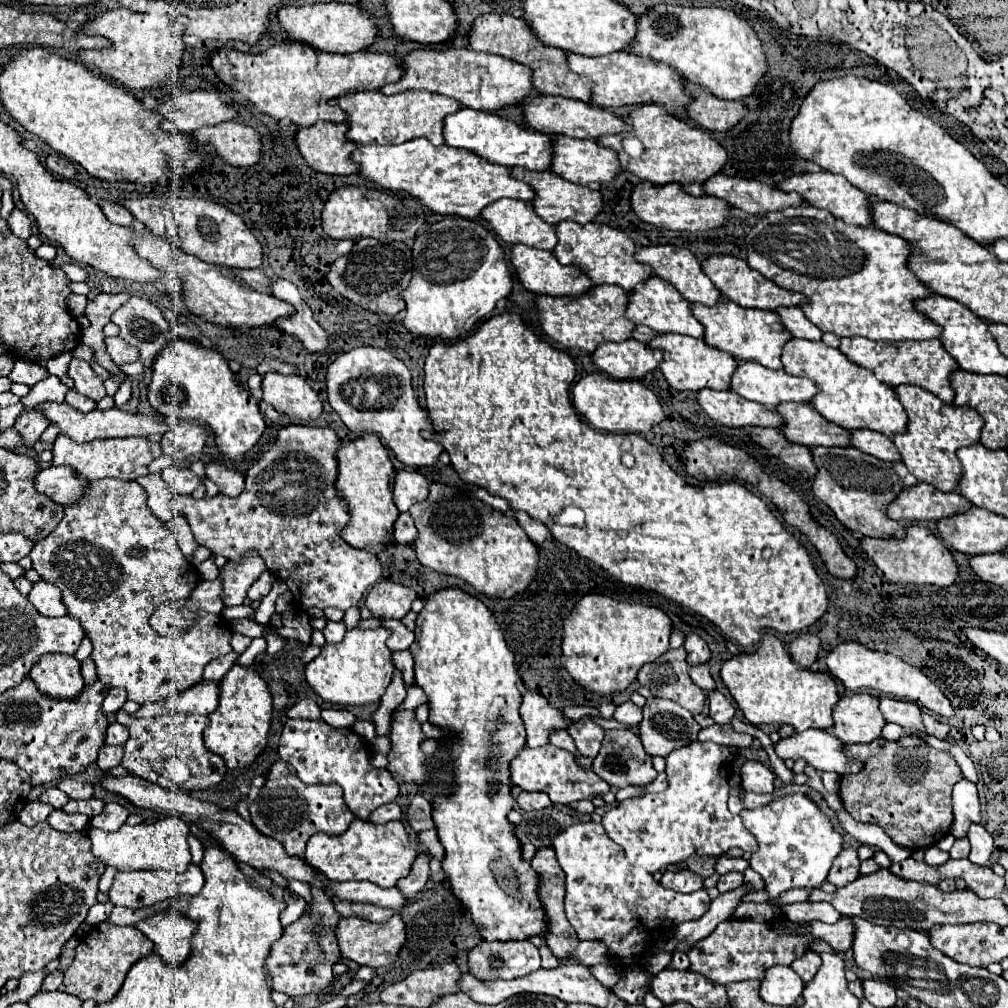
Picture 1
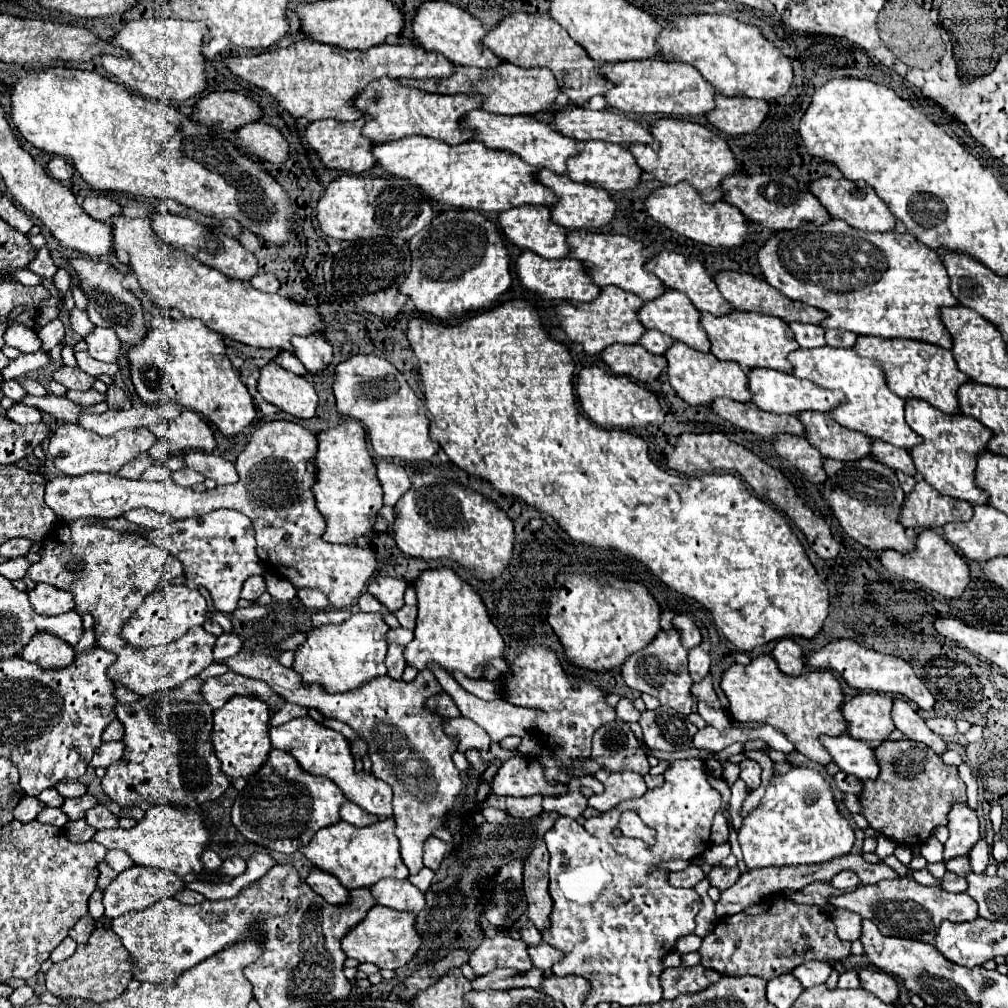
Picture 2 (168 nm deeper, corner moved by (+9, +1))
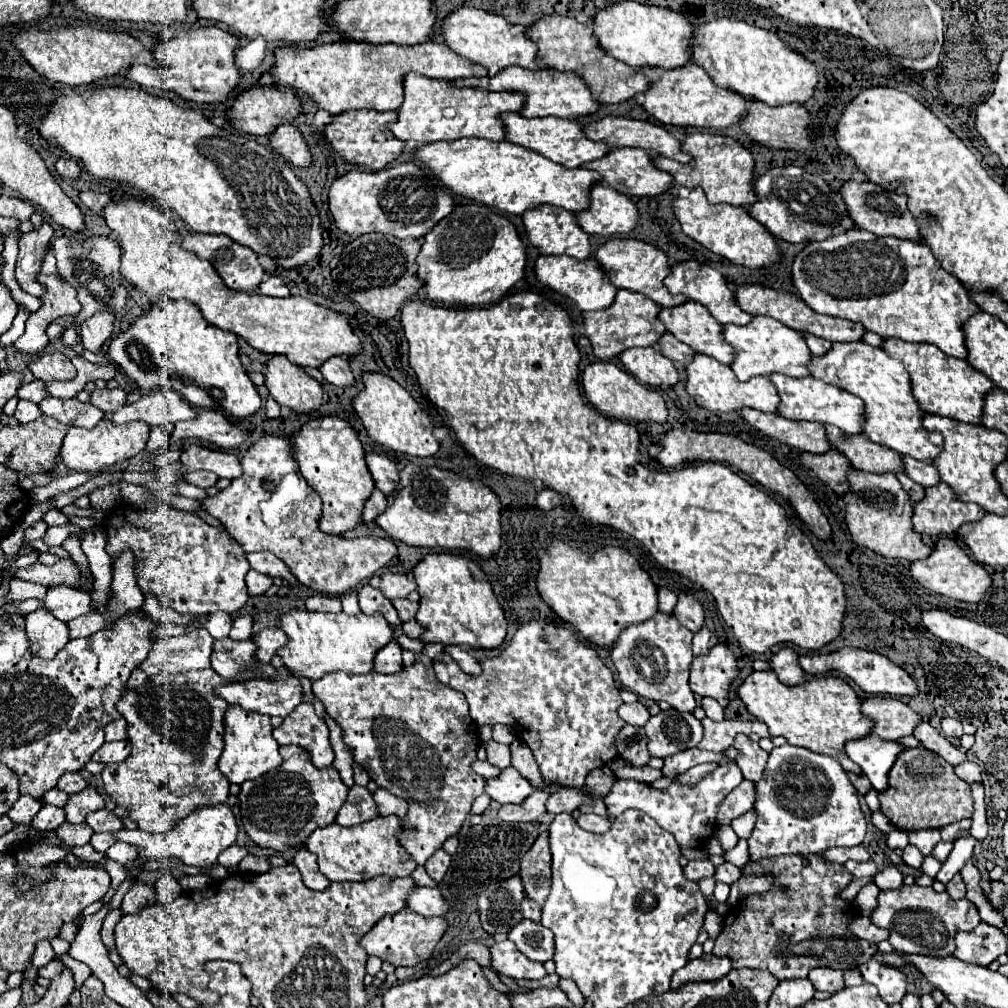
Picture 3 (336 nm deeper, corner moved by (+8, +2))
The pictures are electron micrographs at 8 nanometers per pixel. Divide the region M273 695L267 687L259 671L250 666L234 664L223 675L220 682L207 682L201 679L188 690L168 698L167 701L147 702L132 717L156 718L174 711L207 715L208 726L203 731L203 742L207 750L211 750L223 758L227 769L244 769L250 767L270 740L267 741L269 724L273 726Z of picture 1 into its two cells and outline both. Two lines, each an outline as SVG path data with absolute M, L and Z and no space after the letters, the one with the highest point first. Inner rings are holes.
M234 664L218 682L218 706L208 715L208 726L203 731L203 742L223 758L227 769L244 769L250 767L270 740L267 741L269 724L273 726L273 695L259 671L250 666Z
M201 679L188 690L168 698L167 701L147 702L132 717L156 718L174 711L208 715L218 706L218 683Z

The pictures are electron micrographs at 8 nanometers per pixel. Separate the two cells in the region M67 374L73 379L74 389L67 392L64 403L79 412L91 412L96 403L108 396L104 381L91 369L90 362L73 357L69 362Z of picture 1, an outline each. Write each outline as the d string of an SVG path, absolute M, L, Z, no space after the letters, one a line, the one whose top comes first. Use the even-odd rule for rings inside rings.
M73 357L69 362L67 374L73 379L74 390L87 396L88 399L97 403L103 397L108 396L104 381L91 369L90 362Z
M74 389L67 392L64 403L79 412L91 412L91 410L96 409L94 400L88 399L87 396L83 396L83 394Z

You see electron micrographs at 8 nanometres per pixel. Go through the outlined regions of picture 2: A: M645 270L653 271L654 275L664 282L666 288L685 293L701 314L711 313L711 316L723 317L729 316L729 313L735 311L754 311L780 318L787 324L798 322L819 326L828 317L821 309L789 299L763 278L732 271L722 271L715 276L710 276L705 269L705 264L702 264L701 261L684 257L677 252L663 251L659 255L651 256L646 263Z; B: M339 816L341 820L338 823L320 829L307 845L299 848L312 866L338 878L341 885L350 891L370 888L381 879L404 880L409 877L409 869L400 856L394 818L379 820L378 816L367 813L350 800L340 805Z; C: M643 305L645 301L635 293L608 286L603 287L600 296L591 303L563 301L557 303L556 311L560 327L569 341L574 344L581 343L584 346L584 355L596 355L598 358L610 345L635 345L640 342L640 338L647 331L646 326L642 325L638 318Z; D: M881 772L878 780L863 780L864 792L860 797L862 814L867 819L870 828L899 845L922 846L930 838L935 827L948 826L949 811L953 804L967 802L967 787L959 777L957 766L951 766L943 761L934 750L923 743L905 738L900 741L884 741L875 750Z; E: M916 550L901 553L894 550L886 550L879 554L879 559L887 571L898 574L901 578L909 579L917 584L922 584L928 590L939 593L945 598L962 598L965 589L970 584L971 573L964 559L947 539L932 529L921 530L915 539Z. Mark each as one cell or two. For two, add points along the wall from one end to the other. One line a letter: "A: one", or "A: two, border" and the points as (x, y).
A: two, border (713, 276), (713, 281), (721, 296), (735, 310)
B: two, border (341, 820), (356, 826), (365, 826), (378, 820)
C: one
D: one
E: one

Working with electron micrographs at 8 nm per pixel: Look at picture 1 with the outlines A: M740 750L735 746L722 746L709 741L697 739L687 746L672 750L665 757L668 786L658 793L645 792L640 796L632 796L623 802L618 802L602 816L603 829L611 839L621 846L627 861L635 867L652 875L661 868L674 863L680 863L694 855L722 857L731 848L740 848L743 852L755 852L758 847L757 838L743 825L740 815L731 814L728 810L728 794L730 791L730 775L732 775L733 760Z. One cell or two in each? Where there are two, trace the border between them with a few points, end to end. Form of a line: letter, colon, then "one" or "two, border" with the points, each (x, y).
A: one

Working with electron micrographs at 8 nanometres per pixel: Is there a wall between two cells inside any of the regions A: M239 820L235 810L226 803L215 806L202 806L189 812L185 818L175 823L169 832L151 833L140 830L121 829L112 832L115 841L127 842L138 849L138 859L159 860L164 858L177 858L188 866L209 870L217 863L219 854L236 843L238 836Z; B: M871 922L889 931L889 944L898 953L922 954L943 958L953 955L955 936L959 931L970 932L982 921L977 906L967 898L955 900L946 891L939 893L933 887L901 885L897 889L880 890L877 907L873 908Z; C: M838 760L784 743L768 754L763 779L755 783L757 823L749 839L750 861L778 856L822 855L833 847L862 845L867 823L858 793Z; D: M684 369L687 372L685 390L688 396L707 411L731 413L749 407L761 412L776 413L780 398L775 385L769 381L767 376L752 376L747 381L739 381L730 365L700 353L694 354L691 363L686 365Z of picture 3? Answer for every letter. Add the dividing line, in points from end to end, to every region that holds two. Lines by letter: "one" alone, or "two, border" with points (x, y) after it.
A: one
B: one
C: one
D: one

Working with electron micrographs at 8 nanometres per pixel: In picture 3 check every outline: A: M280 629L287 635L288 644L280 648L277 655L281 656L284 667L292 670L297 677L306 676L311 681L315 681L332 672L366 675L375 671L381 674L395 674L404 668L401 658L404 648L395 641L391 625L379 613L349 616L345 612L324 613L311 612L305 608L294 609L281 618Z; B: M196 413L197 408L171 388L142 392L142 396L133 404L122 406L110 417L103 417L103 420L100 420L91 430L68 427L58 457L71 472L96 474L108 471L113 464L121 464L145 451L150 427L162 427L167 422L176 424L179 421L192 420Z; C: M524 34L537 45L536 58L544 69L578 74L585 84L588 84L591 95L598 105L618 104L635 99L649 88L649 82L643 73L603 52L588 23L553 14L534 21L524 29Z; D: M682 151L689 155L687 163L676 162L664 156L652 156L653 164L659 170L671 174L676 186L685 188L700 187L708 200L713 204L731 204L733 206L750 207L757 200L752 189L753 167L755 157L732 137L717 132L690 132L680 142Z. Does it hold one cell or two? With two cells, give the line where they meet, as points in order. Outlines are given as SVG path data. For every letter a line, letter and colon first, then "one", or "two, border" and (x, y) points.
A: two, border (393, 639), (374, 656), (374, 670)
B: two, border (108, 417), (112, 423), (116, 424), (141, 420), (149, 427)
C: one
D: one

